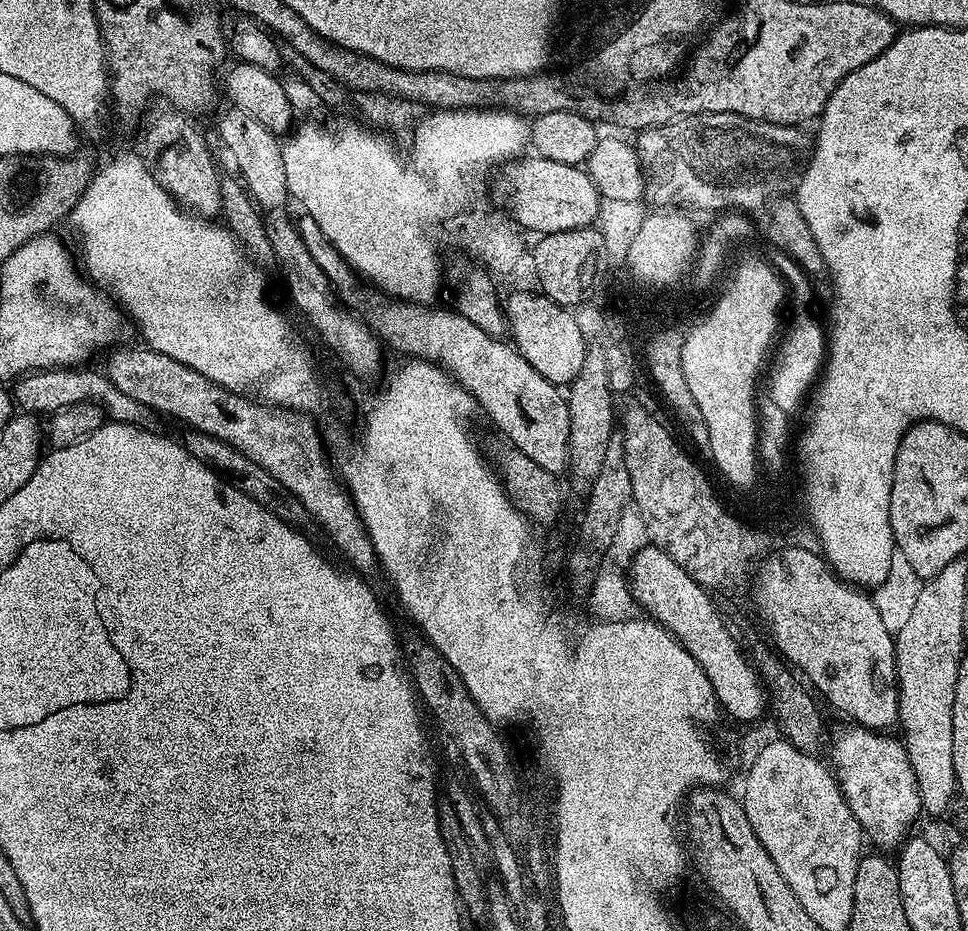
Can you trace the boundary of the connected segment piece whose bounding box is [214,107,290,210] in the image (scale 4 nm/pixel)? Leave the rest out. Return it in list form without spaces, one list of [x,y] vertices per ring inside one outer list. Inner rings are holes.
[[[229,107],[214,125],[223,144],[223,151],[232,155],[238,173],[248,195],[261,209],[276,208],[290,196],[288,191],[288,167],[284,161],[284,150],[277,133],[266,130],[262,122],[242,114],[242,110]],[[277,140],[277,141],[276,141]]]

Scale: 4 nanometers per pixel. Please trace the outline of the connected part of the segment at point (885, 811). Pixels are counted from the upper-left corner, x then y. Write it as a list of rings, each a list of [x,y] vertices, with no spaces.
[[[847,726],[831,737],[831,767],[840,781],[840,793],[850,806],[854,818],[868,835],[886,845],[897,847],[913,831],[912,823],[922,816],[920,791],[903,743],[892,734],[874,728]]]

